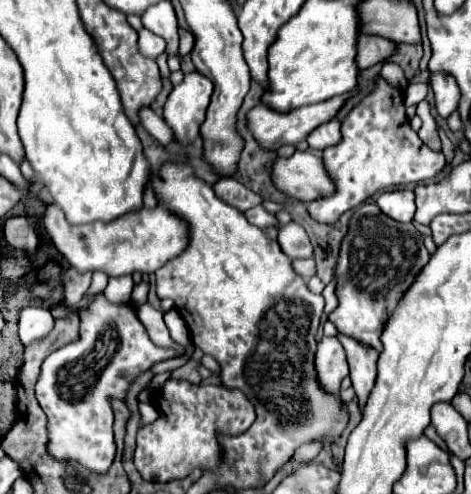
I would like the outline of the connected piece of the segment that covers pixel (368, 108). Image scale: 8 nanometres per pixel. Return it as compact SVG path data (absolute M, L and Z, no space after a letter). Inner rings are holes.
M376 76L374 90L344 118L342 140L324 150L324 164L336 182L336 192L330 198L318 198L308 204L312 218L332 224L346 210L356 208L374 192L430 180L444 168L444 154L432 150L420 140L418 132L412 130L404 108L404 90L394 88L382 76Z

